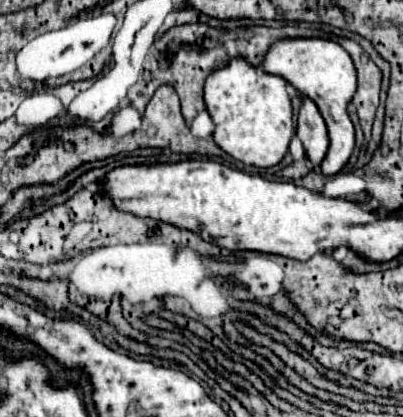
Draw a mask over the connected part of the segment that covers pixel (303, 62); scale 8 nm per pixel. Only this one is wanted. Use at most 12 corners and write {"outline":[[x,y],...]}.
{"outline":[[278,40],[264,70],[318,106],[330,136],[322,174],[354,150],[350,54],[332,40]]}

